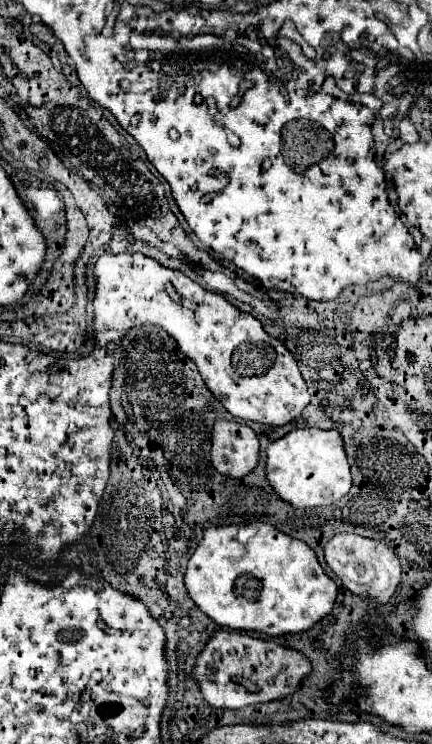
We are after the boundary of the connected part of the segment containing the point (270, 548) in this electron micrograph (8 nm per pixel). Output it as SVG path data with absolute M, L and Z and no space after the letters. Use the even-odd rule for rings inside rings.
M234 524L208 528L198 548L190 556L188 568L184 574L184 582L186 582L190 598L218 626L226 626L232 630L246 630L246 632L248 630L262 632L268 636L298 634L298 632L310 630L316 622L320 622L332 610L338 588L334 580L330 580L324 574L314 550L308 544L304 544L302 540L290 538L288 534L276 530L270 524L260 524L258 532L246 544L240 544L236 540L236 534L238 534L238 526Z

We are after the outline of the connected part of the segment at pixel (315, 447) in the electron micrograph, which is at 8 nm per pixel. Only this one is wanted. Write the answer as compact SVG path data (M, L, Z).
M296 428L266 448L266 478L272 490L294 508L330 506L352 486L350 466L338 430Z

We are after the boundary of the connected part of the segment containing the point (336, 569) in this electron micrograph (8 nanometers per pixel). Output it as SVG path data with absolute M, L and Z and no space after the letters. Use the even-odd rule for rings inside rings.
M336 534L324 548L324 558L330 570L342 580L344 588L360 598L372 598L378 604L386 604L400 584L400 562L392 548L384 542L362 538L358 534Z

